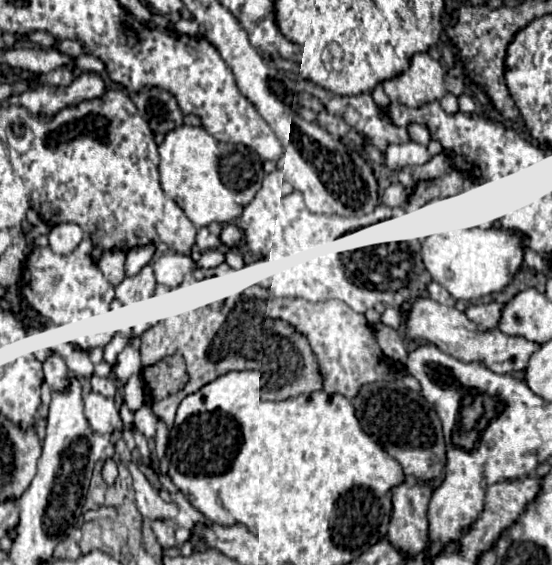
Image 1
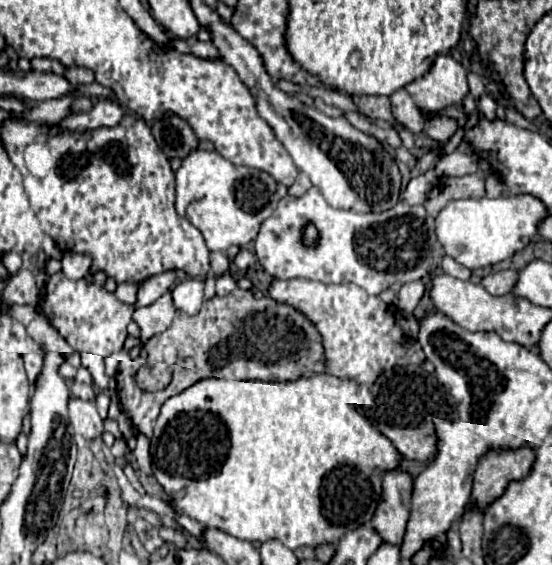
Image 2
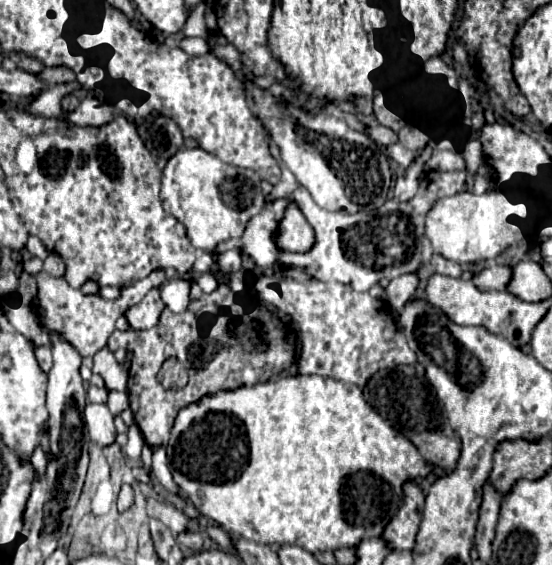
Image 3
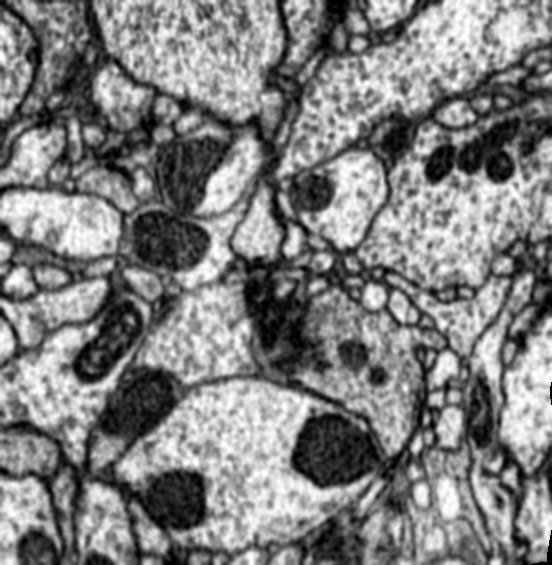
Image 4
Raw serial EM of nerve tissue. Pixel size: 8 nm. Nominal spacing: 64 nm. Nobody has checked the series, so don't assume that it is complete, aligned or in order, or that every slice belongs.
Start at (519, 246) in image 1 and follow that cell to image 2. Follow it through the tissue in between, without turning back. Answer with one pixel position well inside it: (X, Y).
(477, 232)

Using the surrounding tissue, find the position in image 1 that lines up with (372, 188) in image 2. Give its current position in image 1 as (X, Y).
(354, 193)

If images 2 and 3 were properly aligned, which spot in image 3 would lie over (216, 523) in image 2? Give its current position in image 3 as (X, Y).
(230, 525)

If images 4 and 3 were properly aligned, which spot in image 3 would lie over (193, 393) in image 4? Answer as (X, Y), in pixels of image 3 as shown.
(358, 393)

